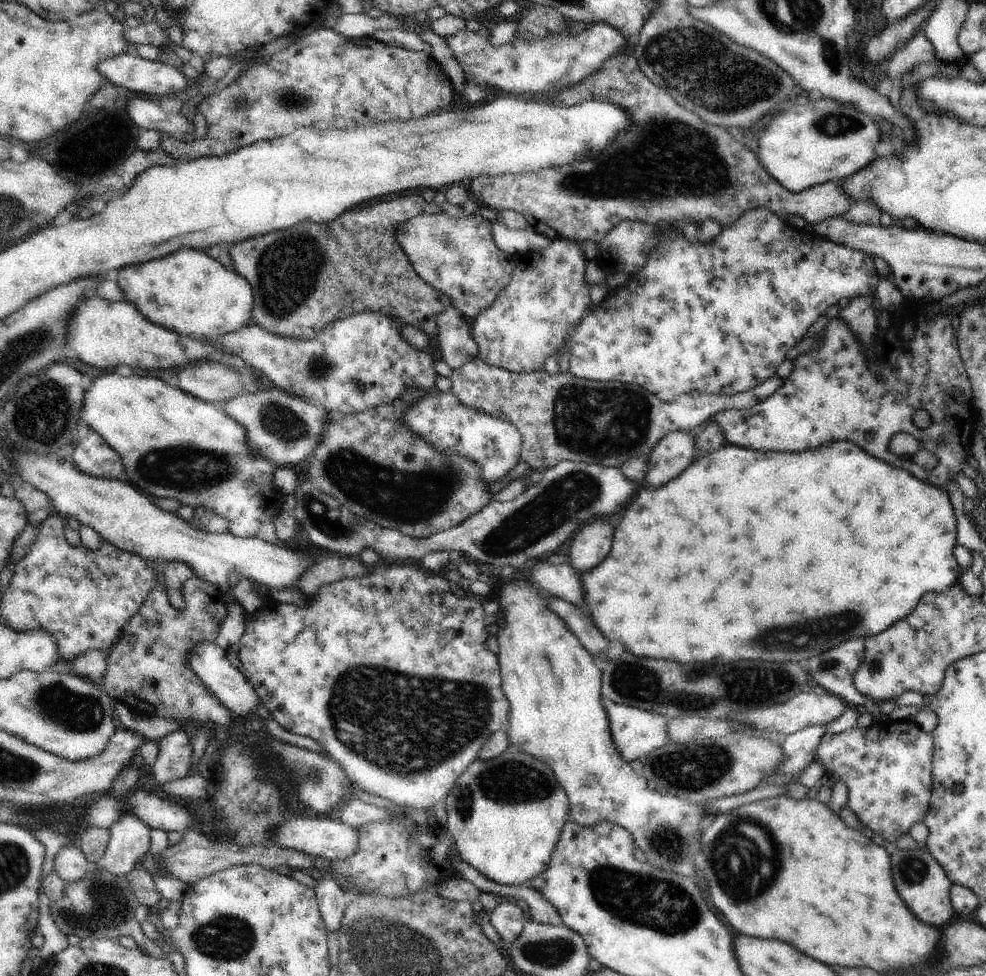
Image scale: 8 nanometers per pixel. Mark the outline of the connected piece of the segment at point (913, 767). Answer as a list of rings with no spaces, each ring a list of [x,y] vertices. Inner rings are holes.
[[[888,717],[888,720],[873,720],[873,724],[864,730],[864,728],[860,728],[860,726],[855,726],[854,728],[847,729],[842,733],[828,733],[822,740],[820,740],[820,746],[818,746],[818,754],[814,754],[817,756],[815,759],[818,764],[822,764],[824,770],[829,775],[834,774],[840,782],[844,782],[848,786],[848,802],[847,806],[854,812],[856,818],[864,824],[865,827],[870,828],[872,832],[876,832],[876,834],[880,834],[886,842],[897,842],[897,840],[910,832],[910,829],[915,824],[920,824],[920,822],[924,822],[926,813],[928,812],[929,802],[932,796],[933,789],[933,780],[932,780],[932,757],[933,757],[933,740],[930,733],[925,732],[918,726],[916,721],[906,721],[906,720],[891,720]]]

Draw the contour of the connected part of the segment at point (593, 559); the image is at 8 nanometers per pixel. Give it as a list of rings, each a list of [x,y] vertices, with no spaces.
[[[608,517],[594,518],[577,530],[570,546],[570,564],[580,573],[596,568],[610,552],[614,526]]]

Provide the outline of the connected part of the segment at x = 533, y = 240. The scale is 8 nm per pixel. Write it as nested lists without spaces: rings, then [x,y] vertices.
[[[500,217],[498,220],[497,222],[491,222],[492,236],[494,236],[496,246],[506,254],[526,254],[533,250],[544,250],[552,242],[552,239],[548,236],[536,232],[530,226],[522,230],[510,230],[508,226],[501,223]]]

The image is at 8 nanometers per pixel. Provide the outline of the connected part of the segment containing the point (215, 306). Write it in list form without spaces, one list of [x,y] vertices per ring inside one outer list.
[[[180,248],[160,260],[126,266],[118,272],[116,282],[124,301],[134,304],[146,320],[178,334],[218,338],[252,322],[254,295],[248,279],[198,250]]]

